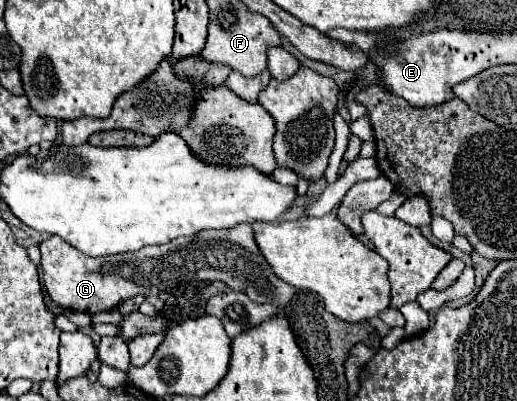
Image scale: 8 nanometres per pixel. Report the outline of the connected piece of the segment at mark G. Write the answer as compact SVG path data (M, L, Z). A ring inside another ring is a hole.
M240 224L228 230L200 230L194 236L188 238L176 238L164 246L148 246L144 250L128 252L128 254L114 254L114 256L86 256L74 246L70 246L66 240L60 236L50 236L40 244L42 252L42 280L44 288L48 290L50 298L66 308L66 310L78 310L78 312L88 312L88 314L98 314L106 310L114 310L120 302L134 298L136 294L150 296L150 294L160 294L160 292L170 292L182 282L224 282L232 290L244 292L252 302L258 304L272 304L276 308L284 308L290 304L290 300L296 294L296 288L280 280L276 274L272 274L270 264L262 256L256 240L254 240L254 230L252 224Z

